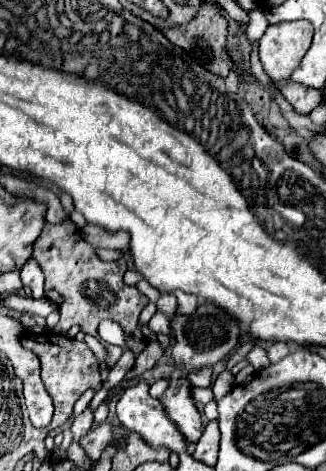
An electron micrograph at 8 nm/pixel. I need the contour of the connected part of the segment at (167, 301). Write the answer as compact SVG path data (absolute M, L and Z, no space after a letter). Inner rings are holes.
M163 293L156 304L162 305L160 306L161 311L172 317L177 307L177 299L173 294Z

